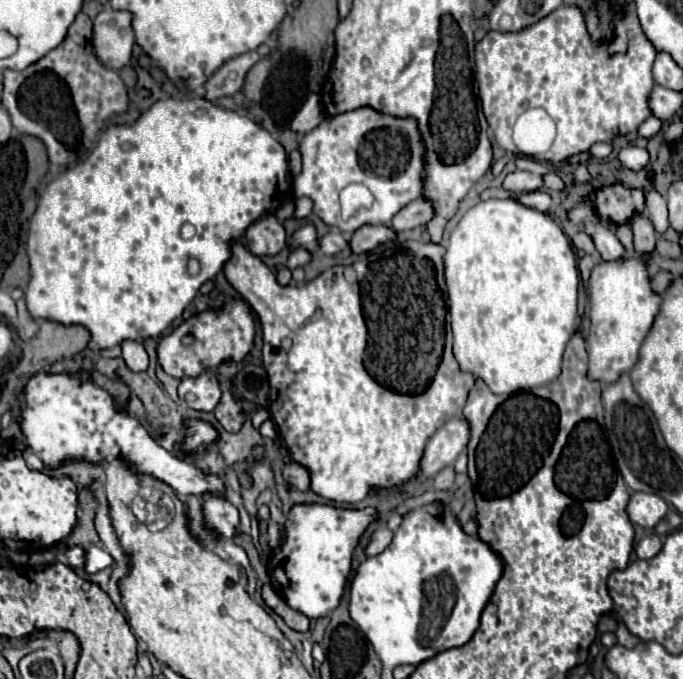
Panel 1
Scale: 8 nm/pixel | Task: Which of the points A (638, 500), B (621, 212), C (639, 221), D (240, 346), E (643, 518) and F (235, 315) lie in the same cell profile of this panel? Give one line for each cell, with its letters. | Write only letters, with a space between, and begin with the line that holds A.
A E
B
C
D F

